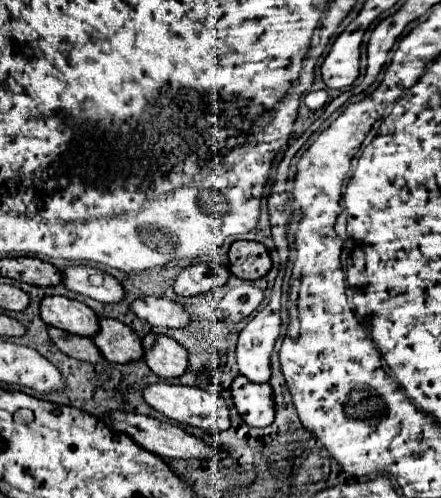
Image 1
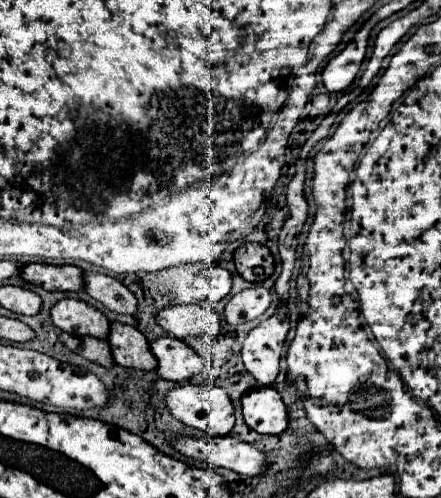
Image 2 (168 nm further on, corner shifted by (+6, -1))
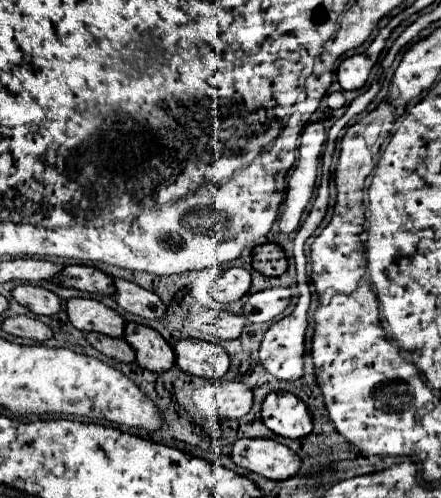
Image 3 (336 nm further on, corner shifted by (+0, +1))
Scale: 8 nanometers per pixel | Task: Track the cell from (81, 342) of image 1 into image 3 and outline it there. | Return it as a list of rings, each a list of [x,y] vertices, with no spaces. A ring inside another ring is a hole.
[[[87,333],[85,339],[89,341],[91,347],[107,355],[109,359],[117,359],[121,363],[133,363],[135,361],[135,351],[127,345],[125,339],[113,339],[103,333]]]

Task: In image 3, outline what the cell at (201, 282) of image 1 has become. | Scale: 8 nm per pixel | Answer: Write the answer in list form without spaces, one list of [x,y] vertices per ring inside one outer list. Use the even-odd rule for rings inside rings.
[[[227,269],[221,279],[215,283],[213,287],[213,297],[215,301],[219,301],[221,305],[225,303],[233,303],[239,297],[243,297],[249,291],[251,285],[251,275],[245,269]]]

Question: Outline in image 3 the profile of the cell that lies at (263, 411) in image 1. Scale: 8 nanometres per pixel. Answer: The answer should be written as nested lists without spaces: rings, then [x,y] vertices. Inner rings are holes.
[[[275,391],[263,399],[261,419],[275,435],[299,439],[311,433],[311,411],[289,391]]]

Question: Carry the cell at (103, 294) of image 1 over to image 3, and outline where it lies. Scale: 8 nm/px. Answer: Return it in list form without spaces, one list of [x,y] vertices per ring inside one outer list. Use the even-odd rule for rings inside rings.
[[[115,279],[113,285],[115,285],[113,299],[125,311],[145,317],[145,319],[159,319],[165,313],[165,305],[161,303],[161,299],[155,293],[151,293],[131,281],[125,281],[125,279]]]

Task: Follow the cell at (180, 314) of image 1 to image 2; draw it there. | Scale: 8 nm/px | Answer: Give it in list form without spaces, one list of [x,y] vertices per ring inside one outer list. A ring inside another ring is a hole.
[[[173,305],[163,309],[157,315],[157,323],[177,339],[185,339],[189,335],[219,335],[221,333],[221,317],[201,305]]]

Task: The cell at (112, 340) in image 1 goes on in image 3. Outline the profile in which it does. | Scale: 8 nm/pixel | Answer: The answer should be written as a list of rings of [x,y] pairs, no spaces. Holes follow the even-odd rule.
[[[127,323],[123,339],[135,349],[139,367],[147,371],[169,371],[175,365],[175,355],[169,343],[151,327]]]

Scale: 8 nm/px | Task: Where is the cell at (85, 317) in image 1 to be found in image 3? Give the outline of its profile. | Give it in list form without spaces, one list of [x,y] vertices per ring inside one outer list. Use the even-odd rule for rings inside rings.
[[[69,299],[67,301],[67,315],[73,327],[79,331],[97,331],[109,337],[123,337],[125,321],[121,319],[119,313],[103,305],[101,301],[95,299]]]

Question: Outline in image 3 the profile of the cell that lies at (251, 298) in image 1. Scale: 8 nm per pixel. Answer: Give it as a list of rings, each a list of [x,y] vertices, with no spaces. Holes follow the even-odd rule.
[[[271,287],[251,293],[243,307],[243,315],[249,323],[273,321],[285,311],[285,307],[289,305],[289,297],[291,291],[285,287]]]

